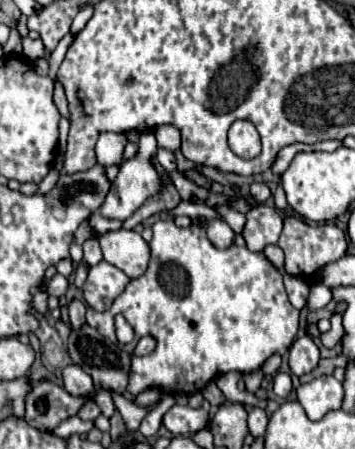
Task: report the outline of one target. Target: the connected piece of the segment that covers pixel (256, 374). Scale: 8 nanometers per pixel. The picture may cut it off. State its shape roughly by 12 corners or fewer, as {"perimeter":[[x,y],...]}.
{"perimeter":[[261,369],[245,375],[247,391],[255,393],[263,379]]}

